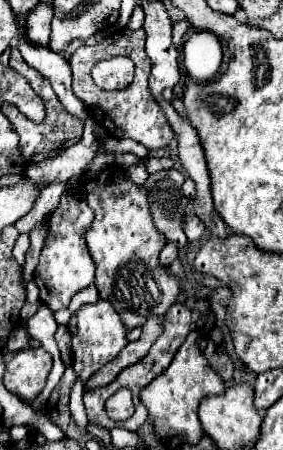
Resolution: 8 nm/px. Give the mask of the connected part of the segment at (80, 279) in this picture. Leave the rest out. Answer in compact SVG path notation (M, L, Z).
M63 194L59 206L47 216L47 240L41 250L41 260L35 270L35 284L39 286L41 300L51 308L67 308L73 294L95 282L95 262L85 244L85 232L93 222L93 210L83 196Z

